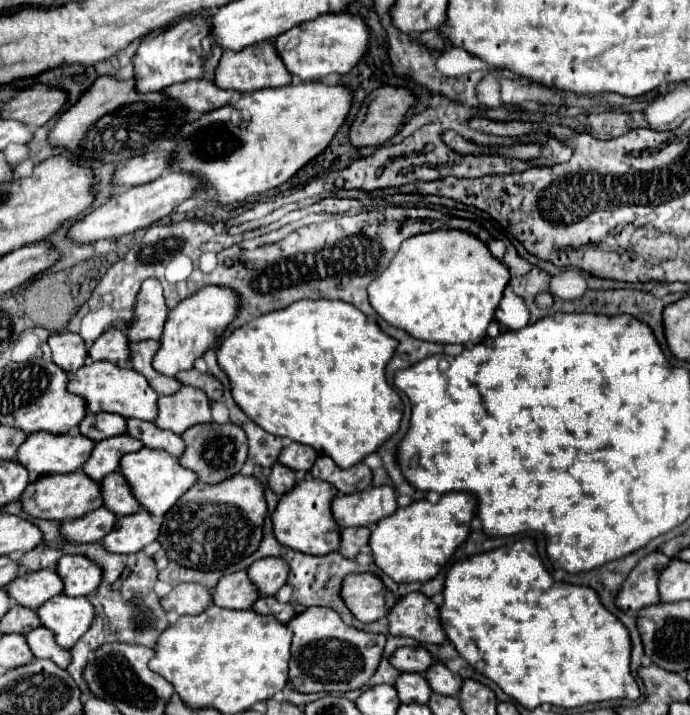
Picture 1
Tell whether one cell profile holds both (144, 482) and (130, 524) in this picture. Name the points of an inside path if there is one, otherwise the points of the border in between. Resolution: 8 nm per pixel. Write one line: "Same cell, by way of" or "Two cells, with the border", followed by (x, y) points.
Two cells, with the border (140, 508), (146, 509), (146, 512), (149, 512), (150, 516), (156, 517), (159, 520)

